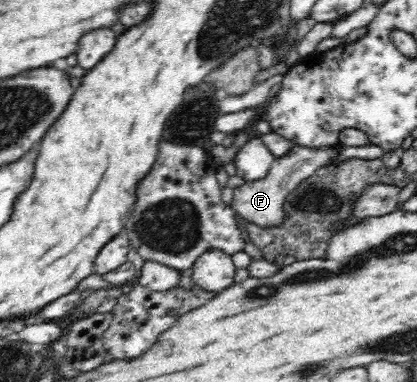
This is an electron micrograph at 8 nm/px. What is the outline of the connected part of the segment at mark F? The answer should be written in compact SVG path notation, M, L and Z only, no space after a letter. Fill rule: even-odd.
M340 141L317 148L293 143L288 153L273 161L266 177L246 182L244 185L234 188L231 207L248 222L259 226L278 225L284 217L283 207L287 195L292 193L301 181L304 181L307 177L312 177L317 169L330 165L334 159L338 159L342 146L344 145L341 145Z

